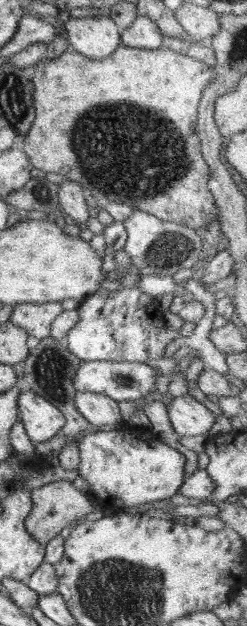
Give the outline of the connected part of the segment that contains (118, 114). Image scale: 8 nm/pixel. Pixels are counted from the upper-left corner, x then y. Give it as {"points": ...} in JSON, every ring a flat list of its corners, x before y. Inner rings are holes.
{"points":[[119,45,118,48,109,57,103,59,89,59,71,48,66,50,53,60,41,60,31,66,32,75,30,80,34,85,33,103,35,109,35,120,31,125,30,131,20,142,20,148,29,156,31,164,39,169,41,174,49,177,70,179,77,181,91,190,97,201,101,203,121,202,145,211,163,220,175,220,178,224,189,226,190,228,199,229,209,225,213,219,219,219,220,211,216,206,209,189,209,167,201,155,199,149,199,137,195,133,195,123,197,123,197,105,202,98,202,91,205,85,209,85,215,79,215,72,211,67,207,67,201,61,195,61,191,57,179,55,171,49,149,49,135,48,125,45],[87,123,87,131,77,131,77,127]]}

